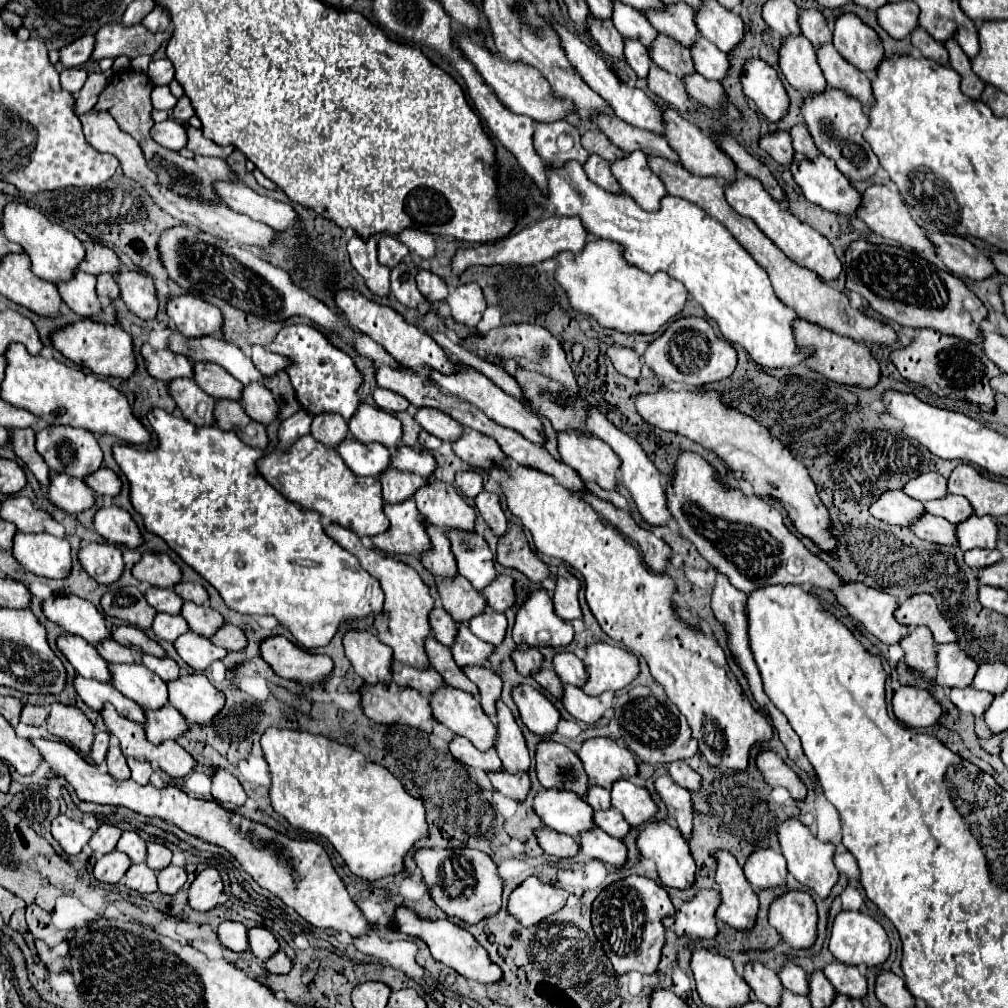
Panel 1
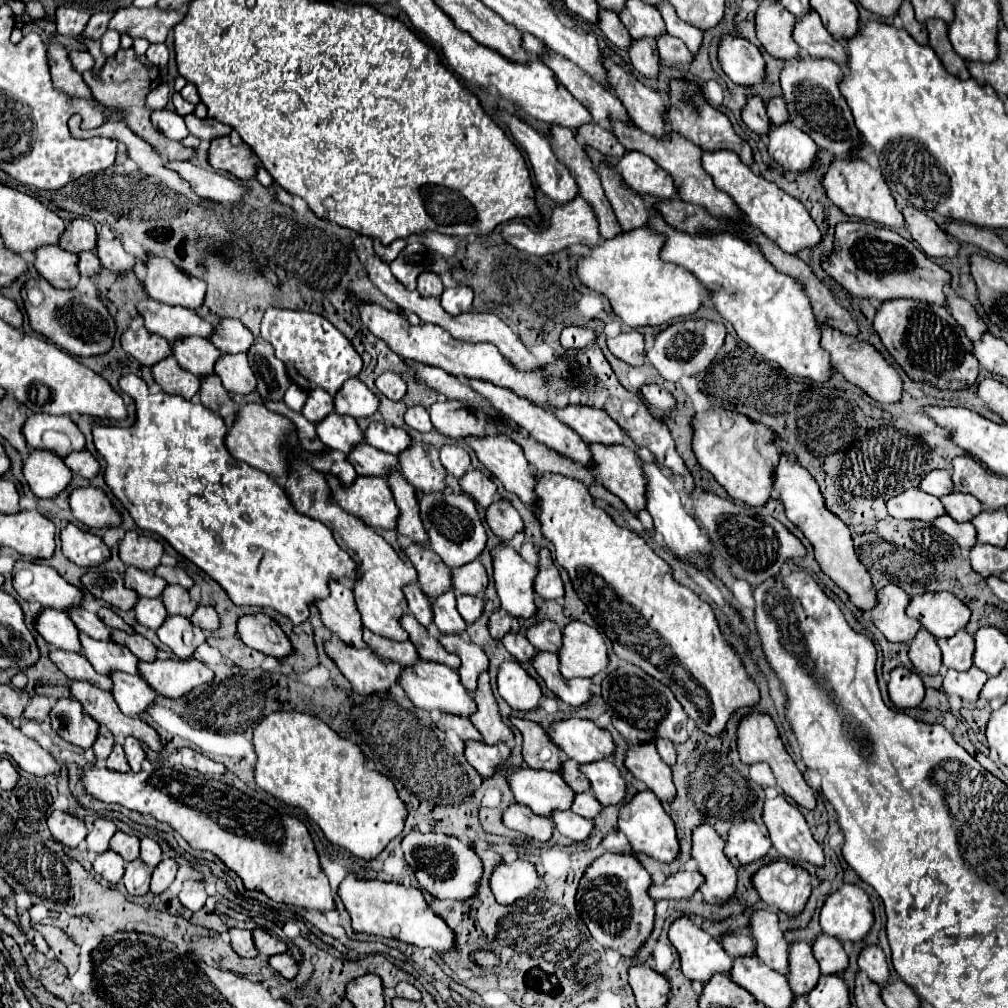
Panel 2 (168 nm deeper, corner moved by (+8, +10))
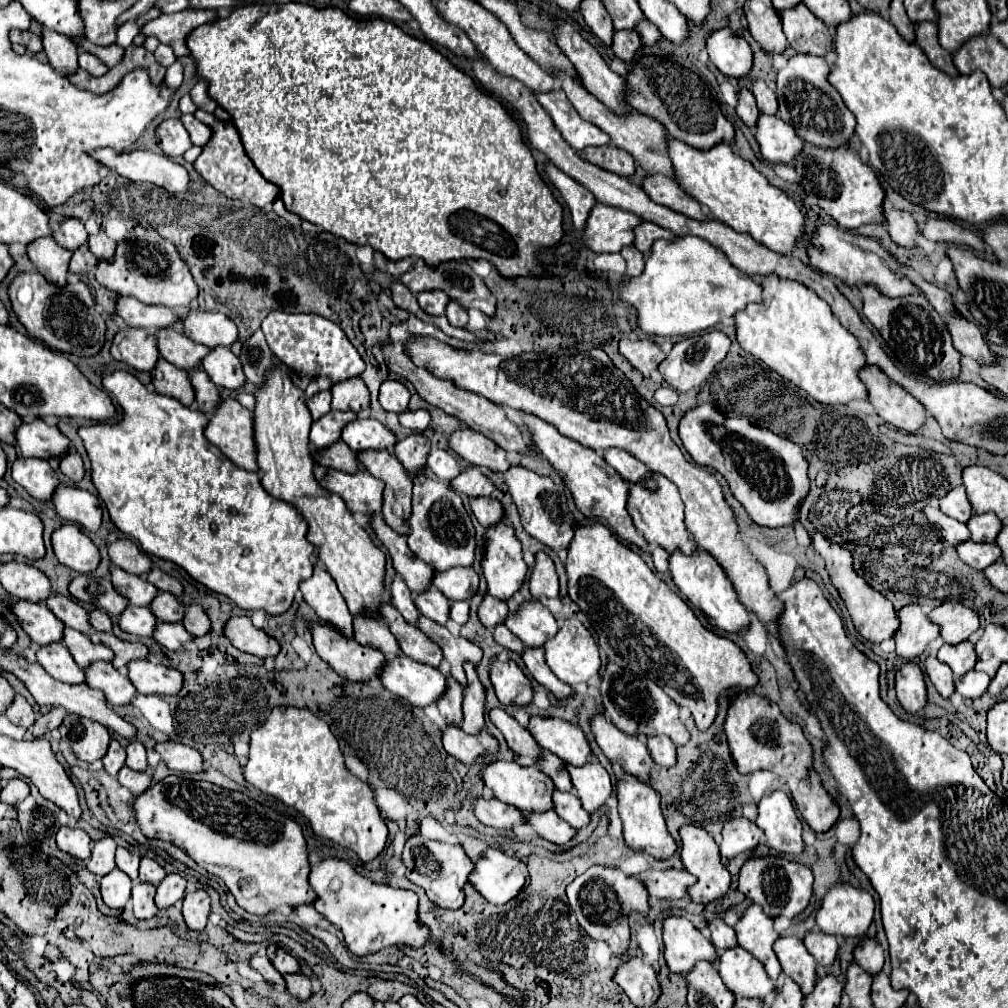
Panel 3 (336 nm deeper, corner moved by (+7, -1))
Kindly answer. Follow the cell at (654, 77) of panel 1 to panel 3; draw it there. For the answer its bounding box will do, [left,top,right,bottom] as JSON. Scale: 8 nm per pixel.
[613,31,641,63]

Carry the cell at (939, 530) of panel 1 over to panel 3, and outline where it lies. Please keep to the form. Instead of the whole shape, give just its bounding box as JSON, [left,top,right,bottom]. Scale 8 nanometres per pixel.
[955,541,1001,571]

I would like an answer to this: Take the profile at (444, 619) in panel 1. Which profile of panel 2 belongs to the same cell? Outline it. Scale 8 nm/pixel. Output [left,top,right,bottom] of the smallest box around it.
[404,582,432,626]

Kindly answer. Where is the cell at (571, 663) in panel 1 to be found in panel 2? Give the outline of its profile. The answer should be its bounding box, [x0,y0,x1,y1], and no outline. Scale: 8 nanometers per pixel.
[526,620,562,654]

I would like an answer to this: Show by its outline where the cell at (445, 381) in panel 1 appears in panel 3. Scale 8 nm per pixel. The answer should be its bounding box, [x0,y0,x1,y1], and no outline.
[519,411,647,551]

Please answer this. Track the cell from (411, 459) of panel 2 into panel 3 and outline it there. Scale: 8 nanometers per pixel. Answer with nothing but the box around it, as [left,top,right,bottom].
[395,433,431,477]

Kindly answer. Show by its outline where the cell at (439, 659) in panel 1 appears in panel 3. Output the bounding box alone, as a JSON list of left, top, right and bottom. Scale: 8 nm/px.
[381,605,443,667]

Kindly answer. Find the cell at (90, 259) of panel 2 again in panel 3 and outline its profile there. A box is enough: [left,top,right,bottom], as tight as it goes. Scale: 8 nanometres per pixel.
[69,247,97,275]

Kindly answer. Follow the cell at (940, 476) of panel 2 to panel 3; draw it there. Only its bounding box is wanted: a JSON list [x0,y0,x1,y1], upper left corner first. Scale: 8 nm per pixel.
[939,485,973,523]

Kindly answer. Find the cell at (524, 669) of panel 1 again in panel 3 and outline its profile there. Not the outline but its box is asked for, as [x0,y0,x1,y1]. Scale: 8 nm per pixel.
[479,595,509,629]

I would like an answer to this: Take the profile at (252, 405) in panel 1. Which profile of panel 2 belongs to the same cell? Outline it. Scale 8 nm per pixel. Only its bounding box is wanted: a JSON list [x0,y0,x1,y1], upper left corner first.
[214,354,256,394]

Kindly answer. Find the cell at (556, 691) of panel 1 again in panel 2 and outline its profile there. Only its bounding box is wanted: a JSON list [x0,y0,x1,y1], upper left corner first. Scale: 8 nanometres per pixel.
[504,632,536,662]

